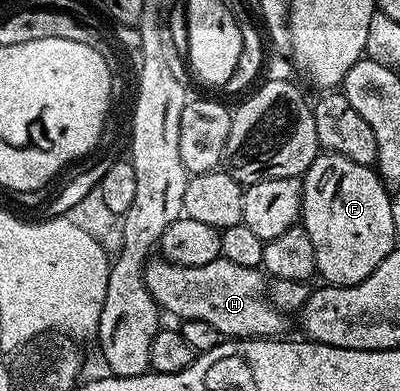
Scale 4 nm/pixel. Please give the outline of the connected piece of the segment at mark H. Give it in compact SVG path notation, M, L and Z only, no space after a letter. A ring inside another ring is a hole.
M221 256L201 265L154 260L144 266L144 282L165 314L173 313L180 321L203 319L228 339L272 339L283 334L285 314L268 300L266 277L259 268L236 266Z

